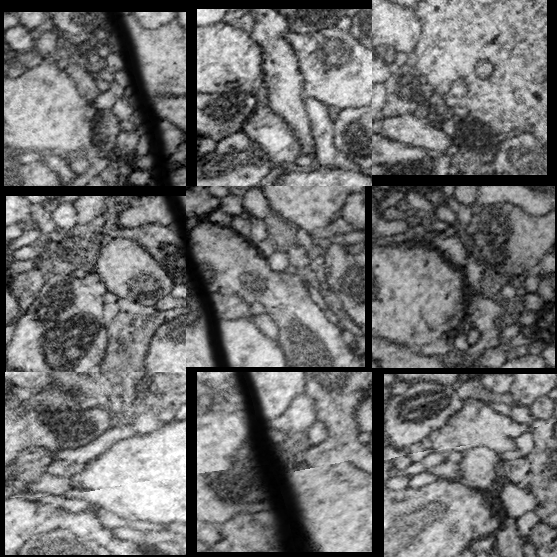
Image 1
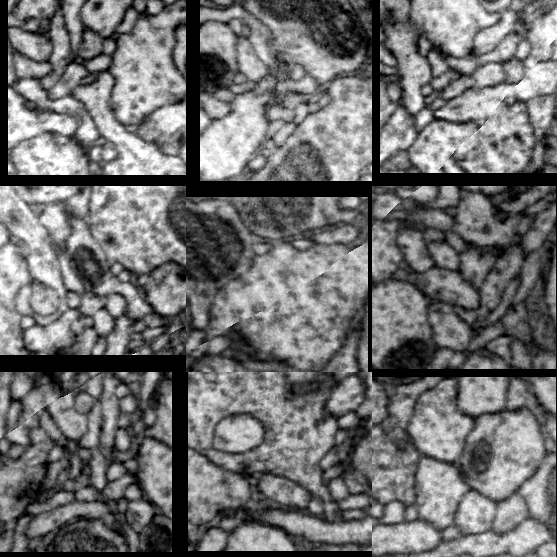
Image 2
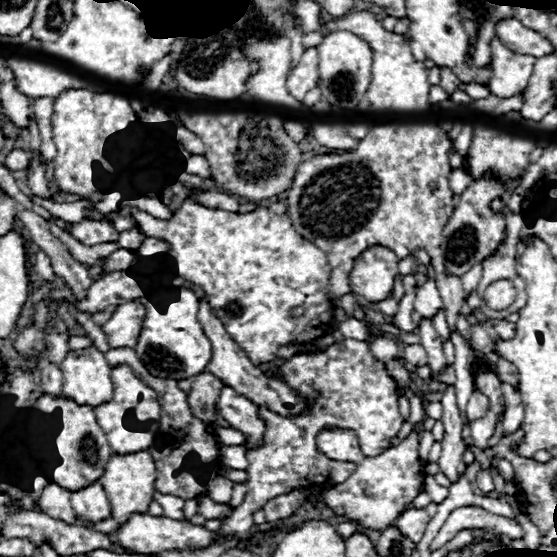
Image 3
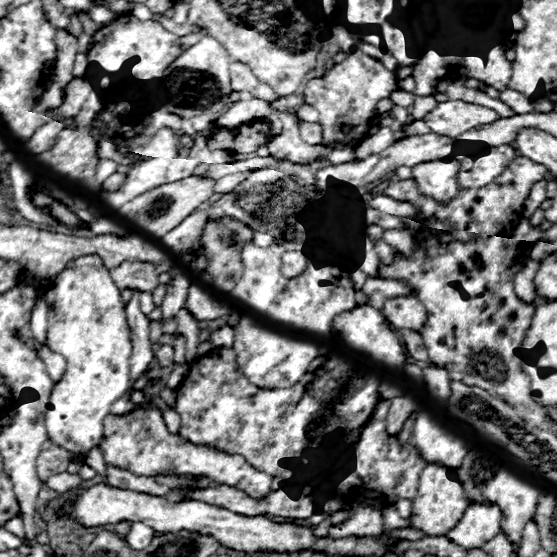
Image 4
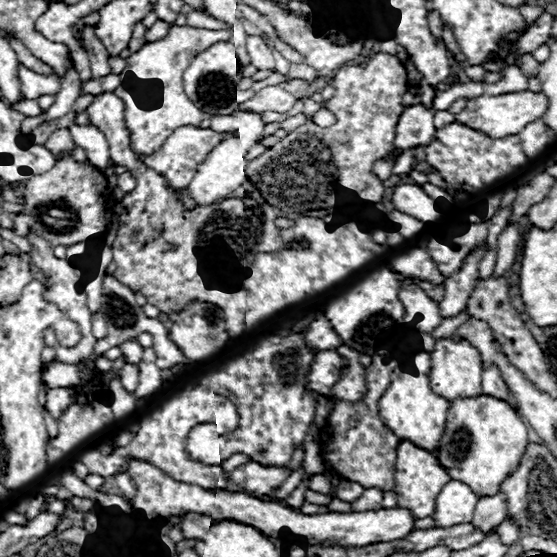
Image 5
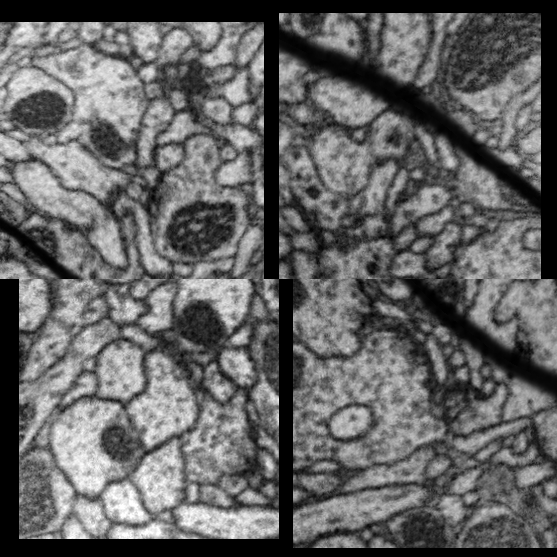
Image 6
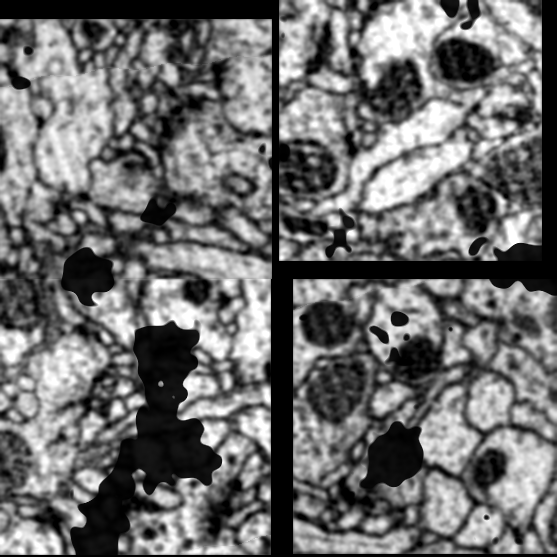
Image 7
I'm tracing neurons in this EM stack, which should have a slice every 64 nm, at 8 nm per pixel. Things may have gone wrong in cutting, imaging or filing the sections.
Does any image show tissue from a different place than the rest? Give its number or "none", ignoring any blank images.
1

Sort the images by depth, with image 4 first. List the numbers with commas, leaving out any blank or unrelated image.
4, 7, 6, 5, 2, 3

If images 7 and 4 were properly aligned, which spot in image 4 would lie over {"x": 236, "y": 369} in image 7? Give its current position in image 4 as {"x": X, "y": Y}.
{"x": 516, "y": 96}

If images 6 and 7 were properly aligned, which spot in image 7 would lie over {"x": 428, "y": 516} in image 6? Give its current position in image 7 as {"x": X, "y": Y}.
{"x": 159, "y": 278}

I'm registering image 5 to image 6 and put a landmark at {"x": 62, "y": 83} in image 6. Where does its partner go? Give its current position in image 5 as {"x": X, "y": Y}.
{"x": 194, "y": 65}

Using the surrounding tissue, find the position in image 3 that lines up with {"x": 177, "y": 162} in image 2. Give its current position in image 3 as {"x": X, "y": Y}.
{"x": 377, "y": 134}

